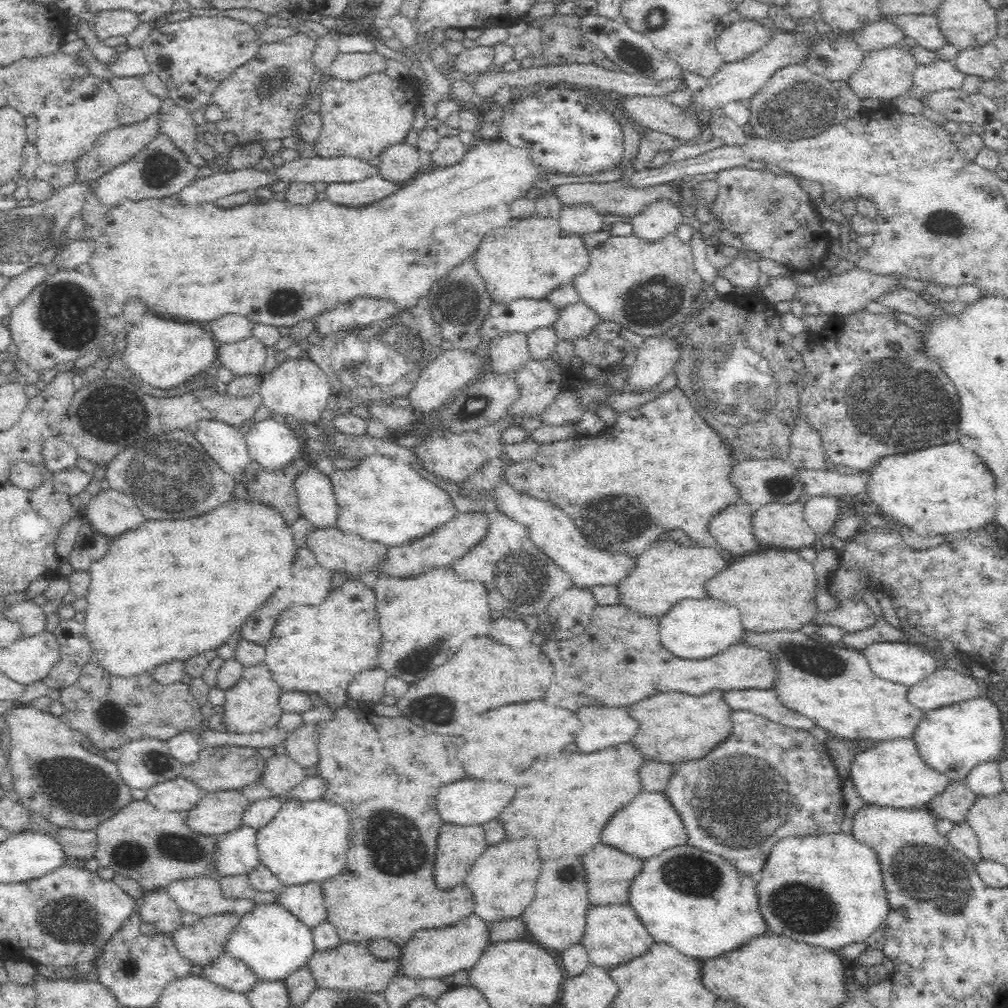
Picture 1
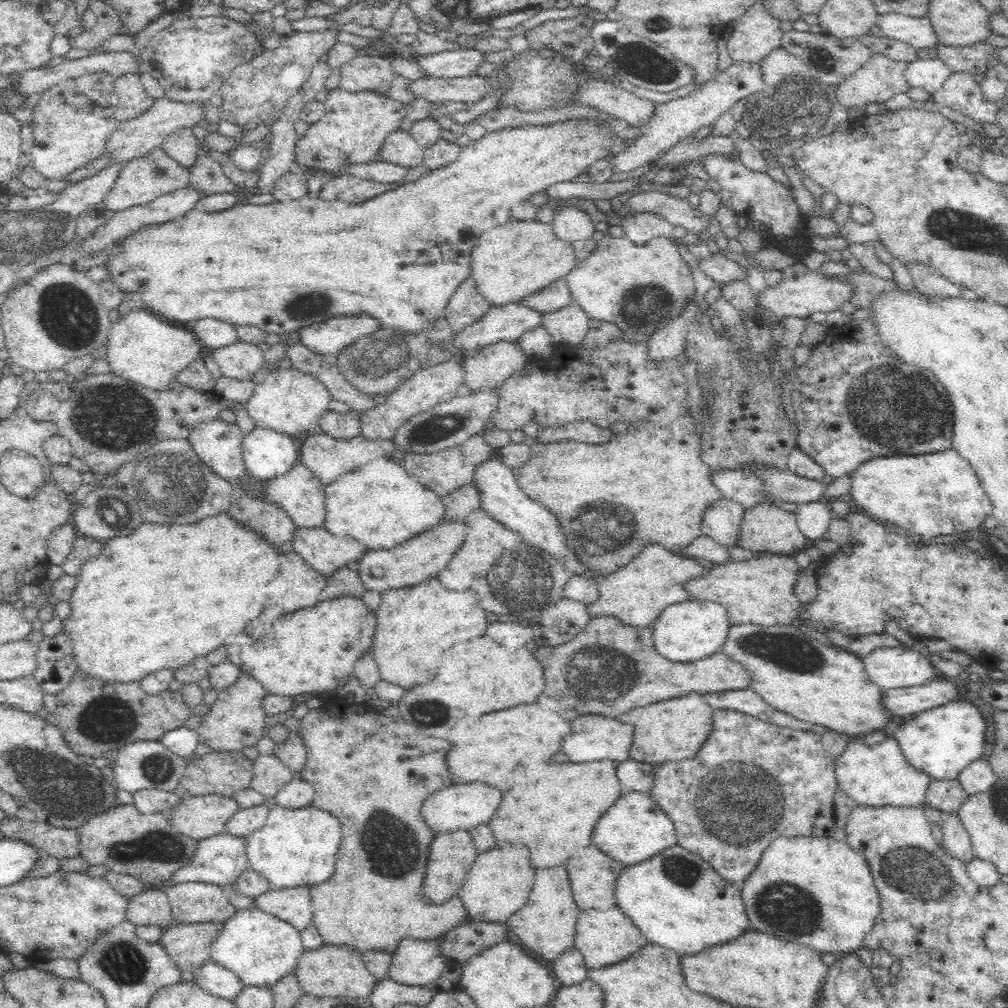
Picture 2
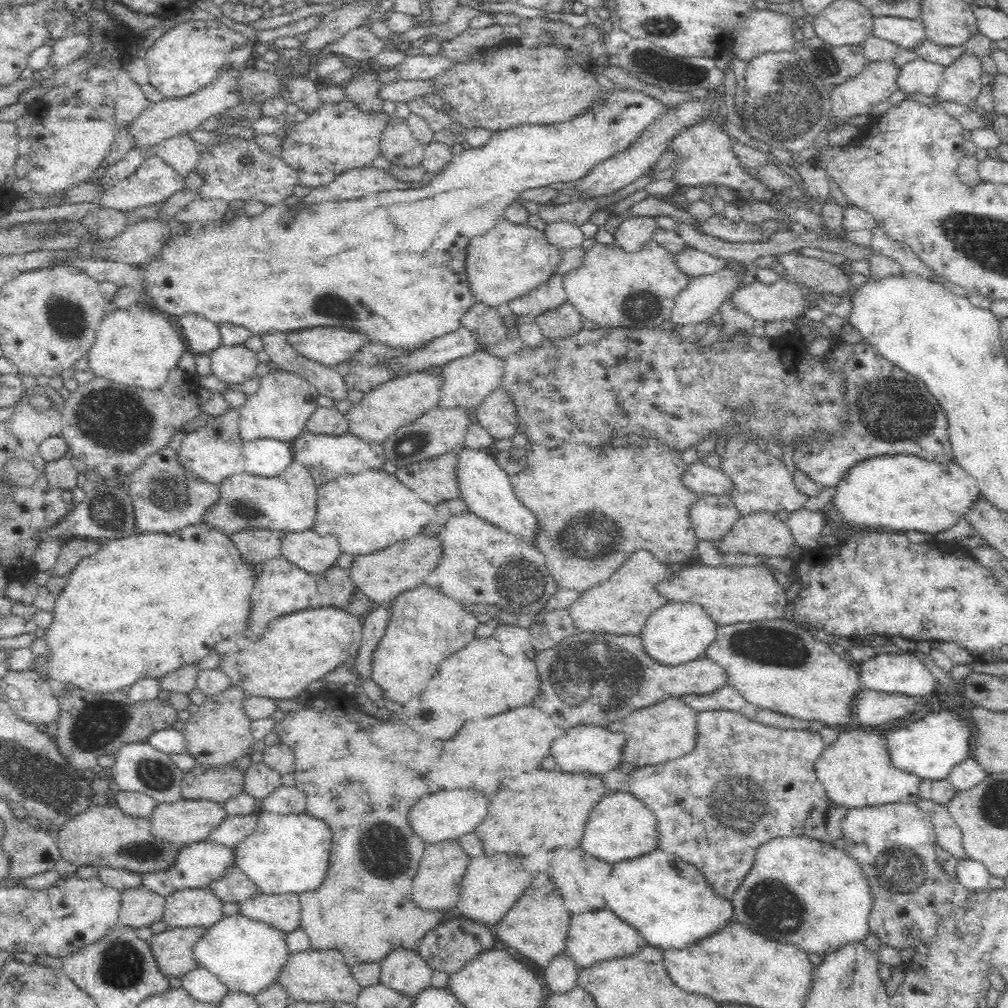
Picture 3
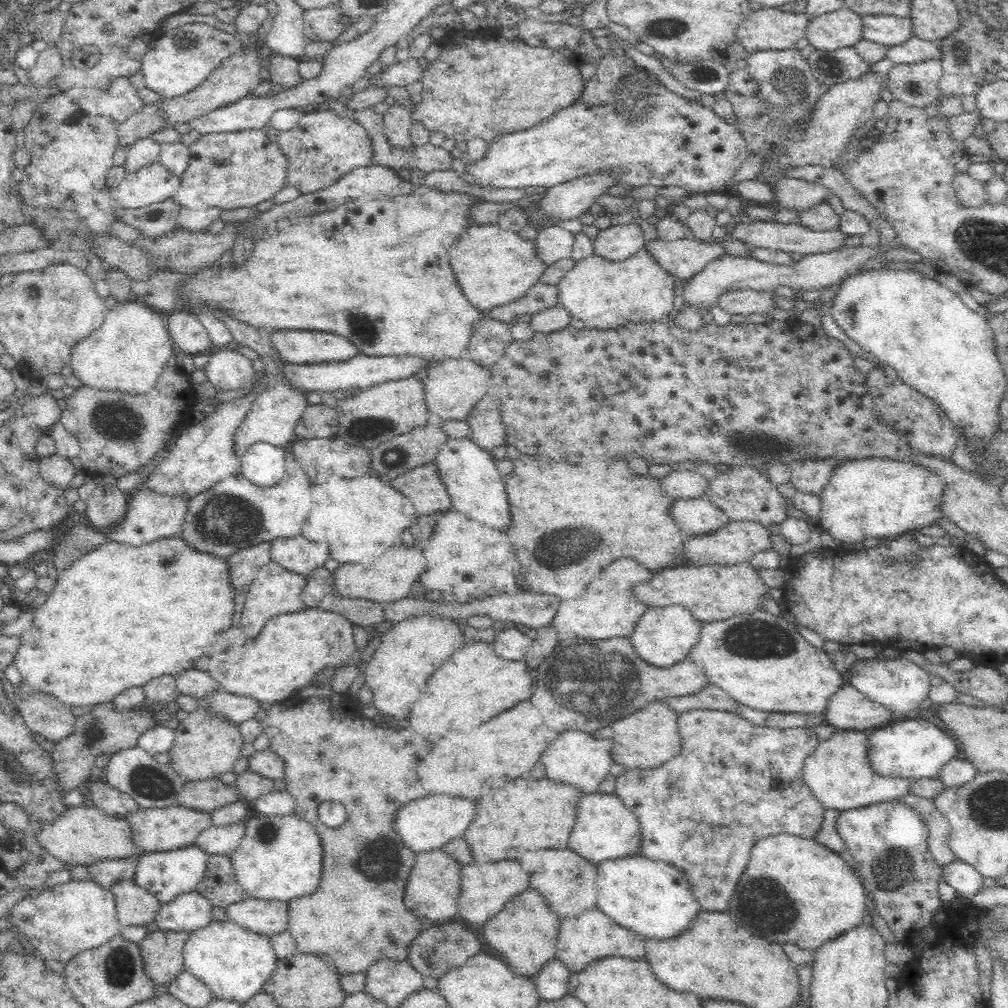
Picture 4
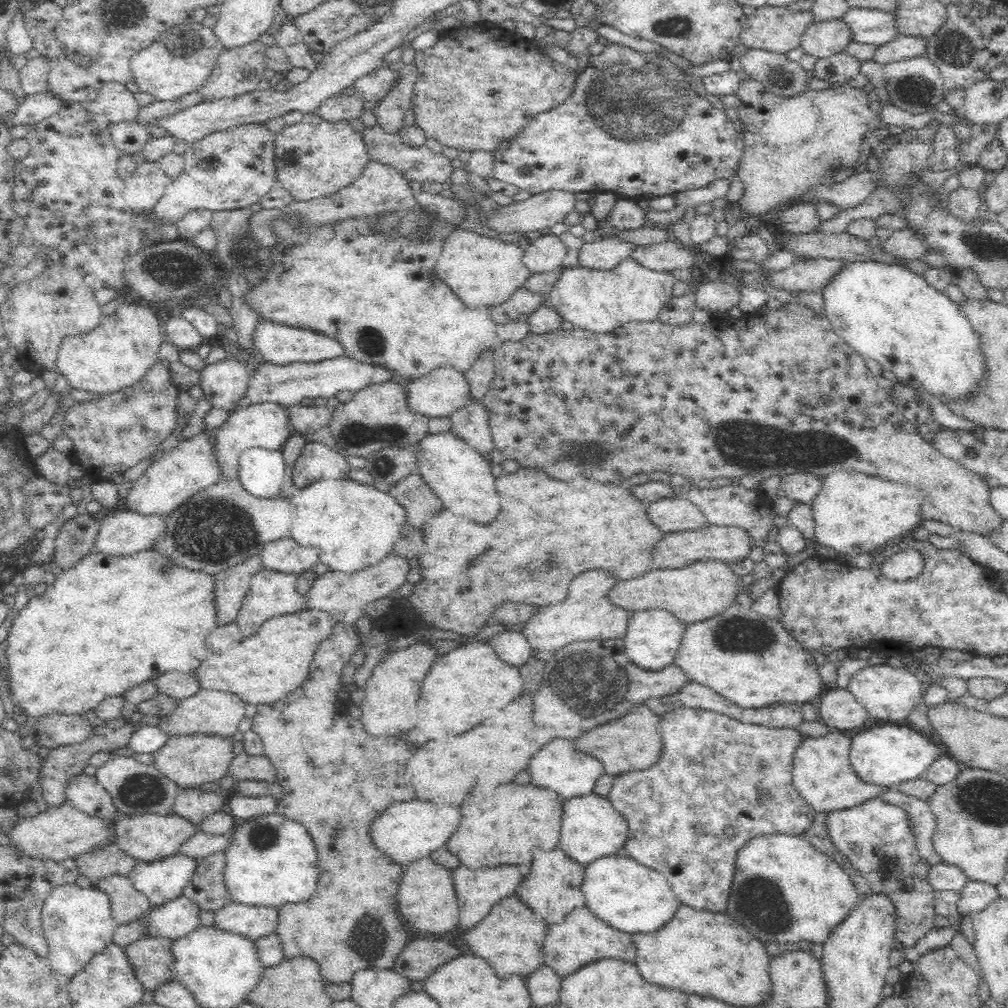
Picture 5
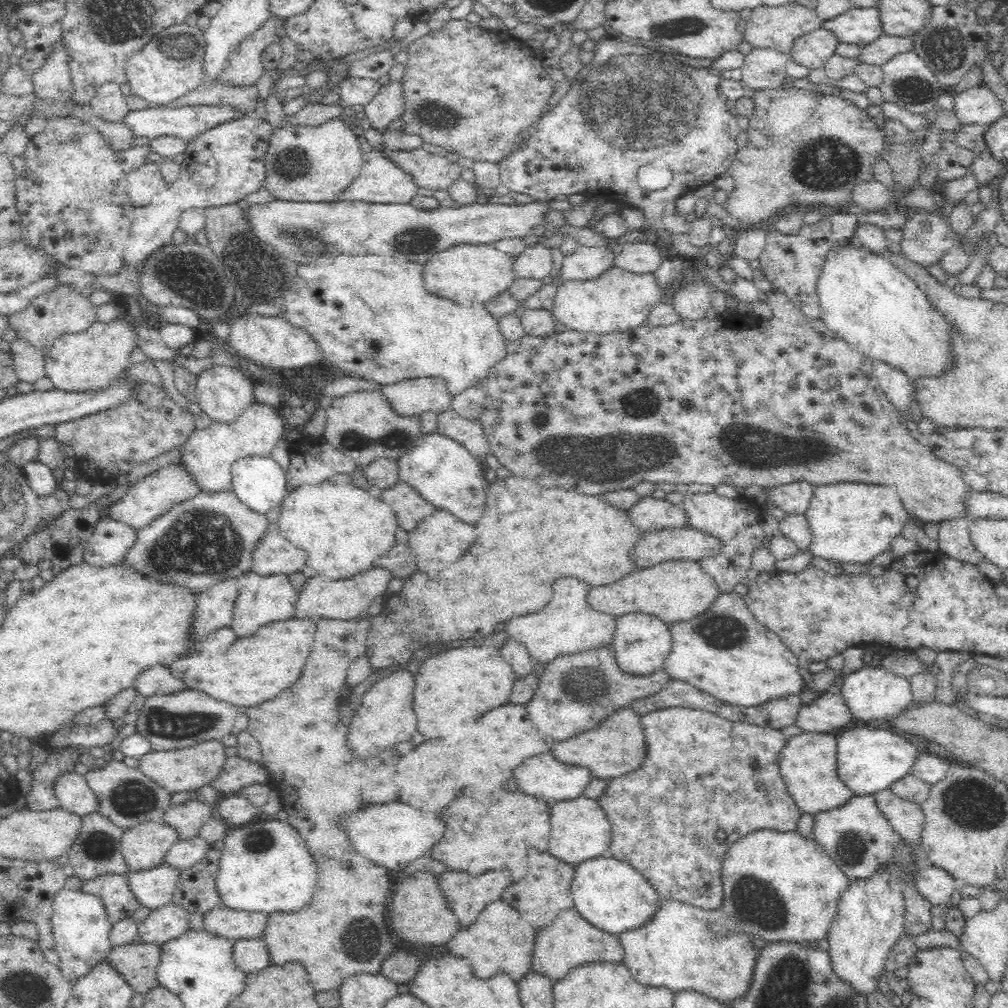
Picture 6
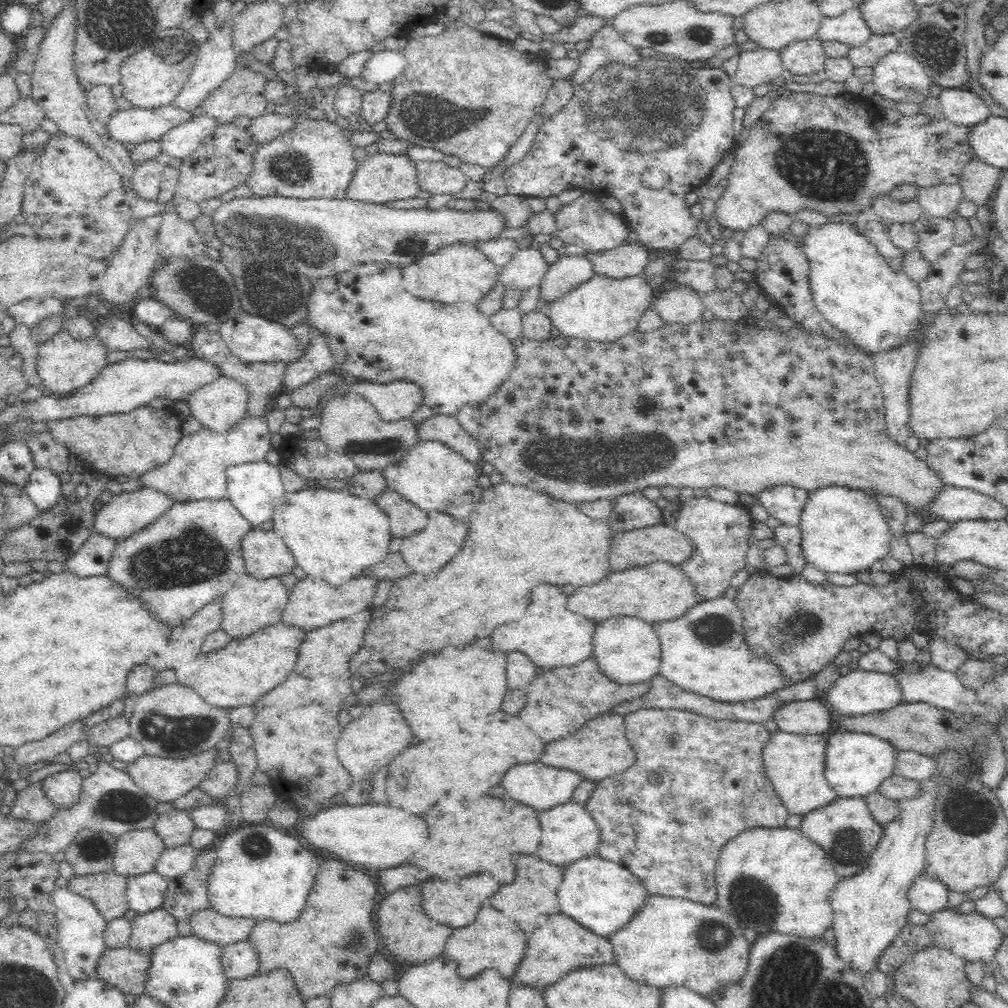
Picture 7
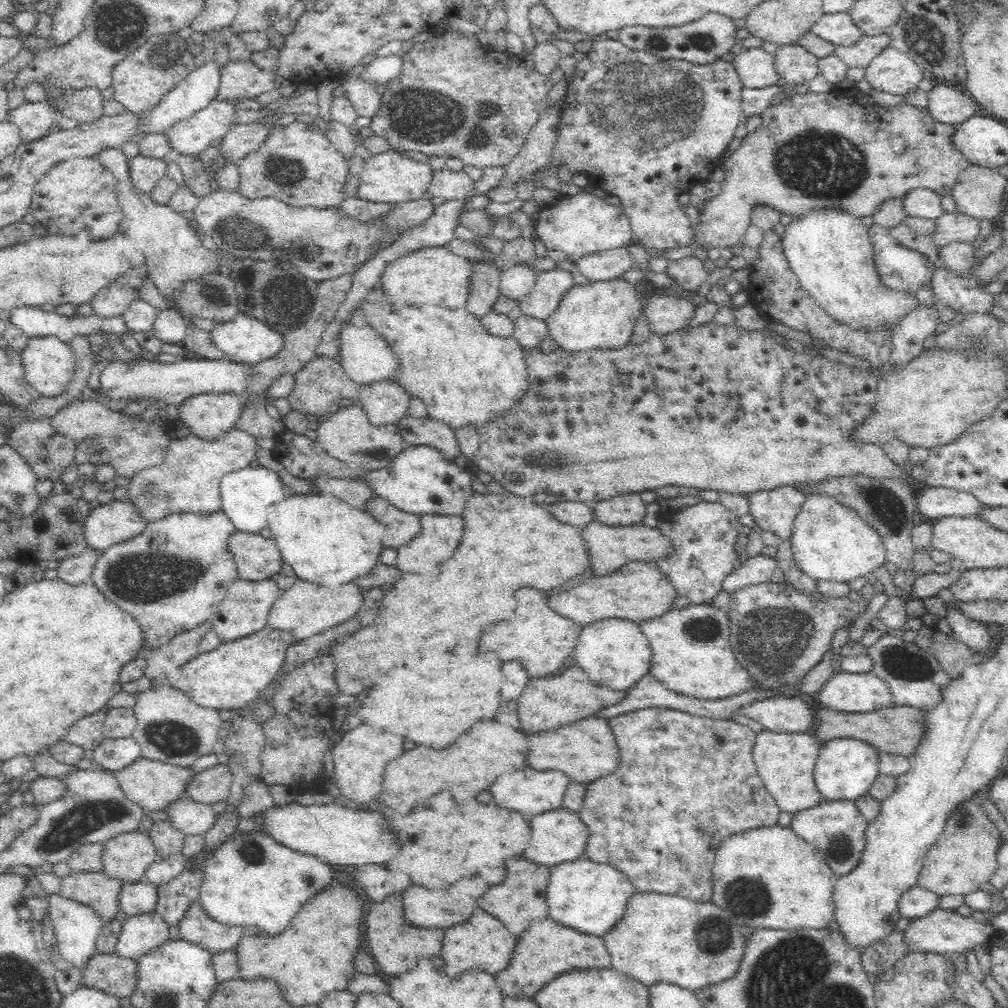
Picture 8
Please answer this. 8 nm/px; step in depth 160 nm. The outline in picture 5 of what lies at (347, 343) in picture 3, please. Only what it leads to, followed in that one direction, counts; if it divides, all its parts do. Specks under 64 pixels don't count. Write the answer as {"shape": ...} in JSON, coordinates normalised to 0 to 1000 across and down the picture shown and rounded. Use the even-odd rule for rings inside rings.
{"shape":[[[260,316],[252,329],[252,340],[254,340],[254,346],[262,352],[264,359],[277,362],[318,358],[343,351],[341,342],[329,334],[308,326],[286,324]]]}

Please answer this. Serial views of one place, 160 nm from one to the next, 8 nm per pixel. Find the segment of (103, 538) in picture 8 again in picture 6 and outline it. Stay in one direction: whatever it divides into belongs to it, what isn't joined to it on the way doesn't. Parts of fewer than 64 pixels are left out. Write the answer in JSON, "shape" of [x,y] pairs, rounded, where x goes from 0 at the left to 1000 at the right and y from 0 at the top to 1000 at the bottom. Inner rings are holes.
{"shape":[[[171,458],[149,468],[141,475],[130,476],[129,481],[124,484],[123,492],[108,502],[108,512],[126,518],[138,527],[171,506],[178,498],[194,492],[198,487],[200,483],[196,482],[194,473],[188,469],[185,459]]]}

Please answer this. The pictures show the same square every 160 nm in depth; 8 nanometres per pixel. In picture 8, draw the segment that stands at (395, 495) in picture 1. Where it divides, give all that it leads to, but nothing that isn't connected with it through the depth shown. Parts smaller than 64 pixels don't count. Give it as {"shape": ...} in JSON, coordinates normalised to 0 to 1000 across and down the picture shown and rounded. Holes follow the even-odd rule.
{"shape":[[[307,488],[304,490],[287,489],[286,492],[278,498],[270,500],[266,505],[266,521],[272,532],[274,541],[277,542],[277,546],[280,548],[282,558],[287,560],[293,567],[293,572],[304,577],[313,577],[317,581],[325,581],[325,583],[331,583],[331,581],[337,581],[337,579],[343,579],[343,577],[351,576],[355,571],[361,571],[365,569],[366,565],[376,558],[377,550],[382,545],[380,537],[382,536],[383,522],[378,520],[373,513],[369,512],[367,508],[363,508],[361,504],[353,504],[351,501],[335,494],[335,492],[327,489]]]}

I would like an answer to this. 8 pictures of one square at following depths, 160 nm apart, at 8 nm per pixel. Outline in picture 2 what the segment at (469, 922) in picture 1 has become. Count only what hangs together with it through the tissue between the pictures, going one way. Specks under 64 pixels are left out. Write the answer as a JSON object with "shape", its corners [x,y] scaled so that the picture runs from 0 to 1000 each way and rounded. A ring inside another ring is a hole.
{"shape":[[[401,930],[390,945],[385,966],[405,977],[430,977],[447,955],[435,930]]]}

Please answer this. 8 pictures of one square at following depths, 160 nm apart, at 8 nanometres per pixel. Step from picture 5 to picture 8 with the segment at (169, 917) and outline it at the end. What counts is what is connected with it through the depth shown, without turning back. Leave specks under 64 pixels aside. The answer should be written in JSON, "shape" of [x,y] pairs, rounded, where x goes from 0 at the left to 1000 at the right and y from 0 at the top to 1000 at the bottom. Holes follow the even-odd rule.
{"shape":[[[154,903],[126,910],[115,937],[115,945],[138,951],[145,944],[169,931],[169,918]]]}

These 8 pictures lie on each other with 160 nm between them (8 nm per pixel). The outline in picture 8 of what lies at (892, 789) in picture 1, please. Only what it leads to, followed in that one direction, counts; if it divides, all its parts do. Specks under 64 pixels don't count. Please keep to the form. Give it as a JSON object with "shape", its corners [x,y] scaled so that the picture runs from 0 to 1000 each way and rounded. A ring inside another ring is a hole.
{"shape":[[[751,723],[747,742],[750,764],[775,805],[788,809],[802,802],[808,802],[818,794],[816,788],[810,783],[808,776],[808,762],[810,762],[813,742],[814,736],[810,729]]]}

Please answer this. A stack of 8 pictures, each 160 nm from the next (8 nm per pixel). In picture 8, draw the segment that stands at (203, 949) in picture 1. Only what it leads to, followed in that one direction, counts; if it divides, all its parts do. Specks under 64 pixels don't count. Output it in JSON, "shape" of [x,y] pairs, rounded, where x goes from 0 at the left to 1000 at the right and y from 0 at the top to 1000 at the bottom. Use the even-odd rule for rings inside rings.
{"shape":[[[95,944],[80,962],[80,977],[91,977],[119,990],[129,990],[137,976],[136,964],[136,951],[115,944]]]}

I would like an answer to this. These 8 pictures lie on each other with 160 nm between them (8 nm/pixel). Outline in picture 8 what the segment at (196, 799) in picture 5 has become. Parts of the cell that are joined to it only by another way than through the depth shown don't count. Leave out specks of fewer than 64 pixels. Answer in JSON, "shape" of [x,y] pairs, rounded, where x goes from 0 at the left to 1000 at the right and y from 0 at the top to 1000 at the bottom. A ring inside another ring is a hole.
{"shape":[[[171,813],[152,816],[146,826],[155,840],[157,851],[179,845],[183,839],[185,827],[173,818]]]}

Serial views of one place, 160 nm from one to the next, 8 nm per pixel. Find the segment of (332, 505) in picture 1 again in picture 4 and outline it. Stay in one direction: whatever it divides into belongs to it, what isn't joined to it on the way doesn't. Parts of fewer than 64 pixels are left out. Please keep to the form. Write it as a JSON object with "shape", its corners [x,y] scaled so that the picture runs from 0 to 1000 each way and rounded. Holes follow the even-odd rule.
{"shape":[[[286,446],[283,471],[273,481],[252,480],[238,468],[189,493],[179,532],[183,532],[191,544],[225,555],[230,548],[242,542],[271,538],[276,534],[292,534],[299,530],[309,510],[311,481]]]}

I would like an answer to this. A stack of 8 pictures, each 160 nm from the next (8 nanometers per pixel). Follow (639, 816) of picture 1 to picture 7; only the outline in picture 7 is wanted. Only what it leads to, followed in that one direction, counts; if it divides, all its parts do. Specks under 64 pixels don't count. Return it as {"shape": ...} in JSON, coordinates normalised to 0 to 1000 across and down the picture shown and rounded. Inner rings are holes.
{"shape":[[[563,795],[553,798],[548,802],[535,805],[536,818],[538,818],[538,831],[532,848],[548,857],[562,860],[572,853],[589,849],[595,837],[595,820],[585,809],[580,797]]]}

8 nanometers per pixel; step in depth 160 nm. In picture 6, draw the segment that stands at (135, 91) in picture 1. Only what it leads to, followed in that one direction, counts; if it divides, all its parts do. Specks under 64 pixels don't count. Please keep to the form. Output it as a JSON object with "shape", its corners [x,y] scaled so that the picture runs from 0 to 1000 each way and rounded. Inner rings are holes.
{"shape":[[[113,81],[101,83],[89,105],[95,116],[111,122],[123,120],[130,111],[119,85]]]}

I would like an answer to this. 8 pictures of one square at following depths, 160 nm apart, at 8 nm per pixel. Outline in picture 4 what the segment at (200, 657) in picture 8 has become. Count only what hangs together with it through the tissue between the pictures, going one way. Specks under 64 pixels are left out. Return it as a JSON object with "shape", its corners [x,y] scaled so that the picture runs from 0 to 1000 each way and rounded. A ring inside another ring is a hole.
{"shape":[[[304,602],[296,607],[271,611],[254,633],[248,633],[241,641],[230,643],[222,649],[208,651],[209,659],[206,661],[206,668],[218,678],[222,686],[236,690],[250,691],[272,700],[288,692],[296,683],[302,683],[306,677],[312,675],[312,669],[314,670],[323,661],[334,663],[348,657],[354,646],[352,639],[350,617],[345,615],[345,612],[335,607]]]}

